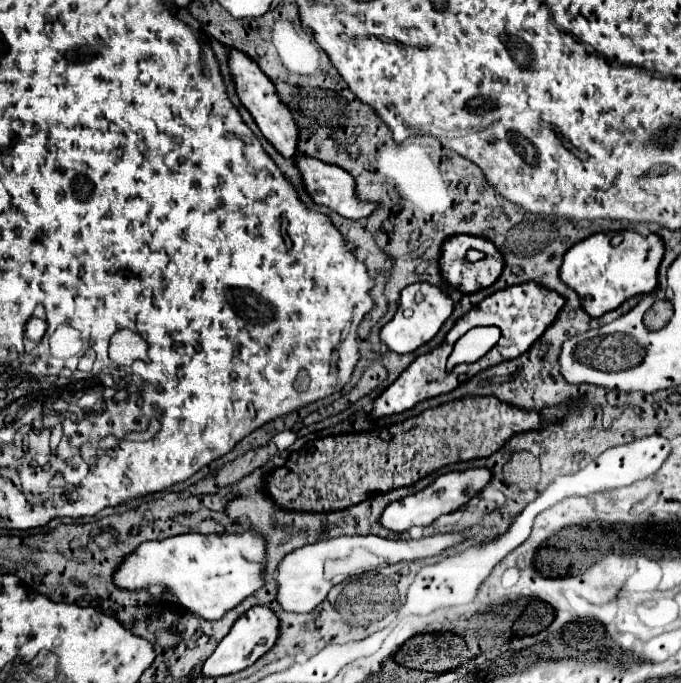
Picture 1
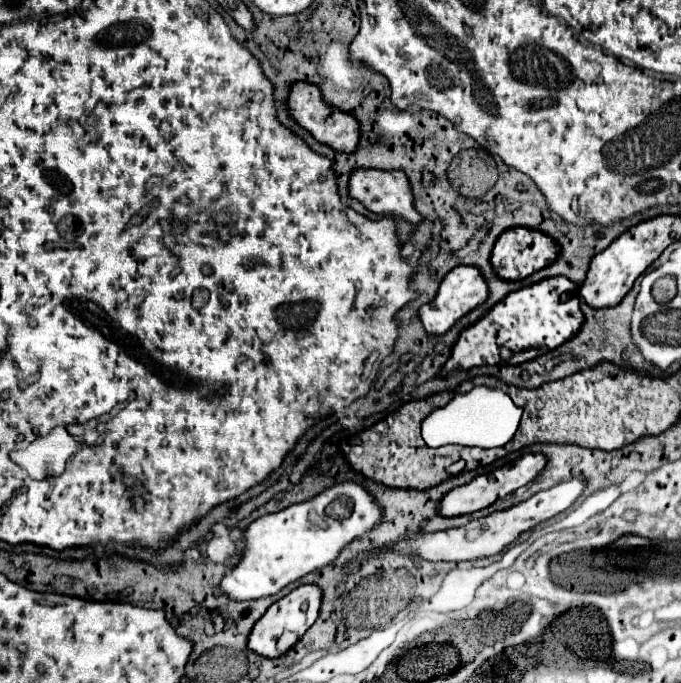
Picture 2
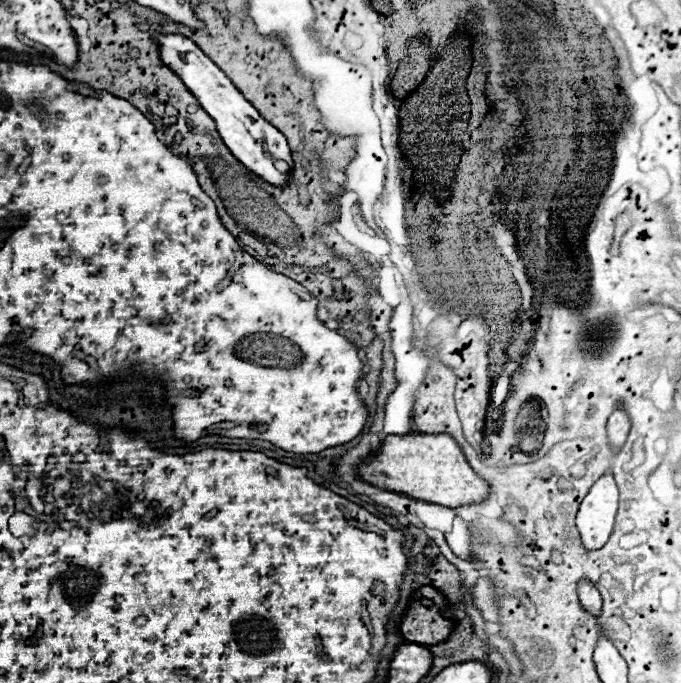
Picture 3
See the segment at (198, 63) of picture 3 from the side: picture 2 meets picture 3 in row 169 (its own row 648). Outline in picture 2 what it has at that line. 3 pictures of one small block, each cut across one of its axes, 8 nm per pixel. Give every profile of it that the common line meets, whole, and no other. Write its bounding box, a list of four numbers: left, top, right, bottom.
[248,584,320,658]

